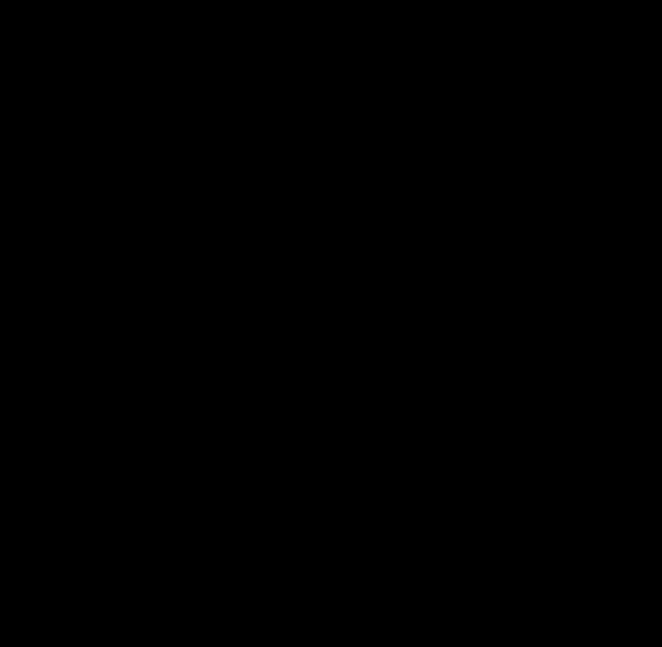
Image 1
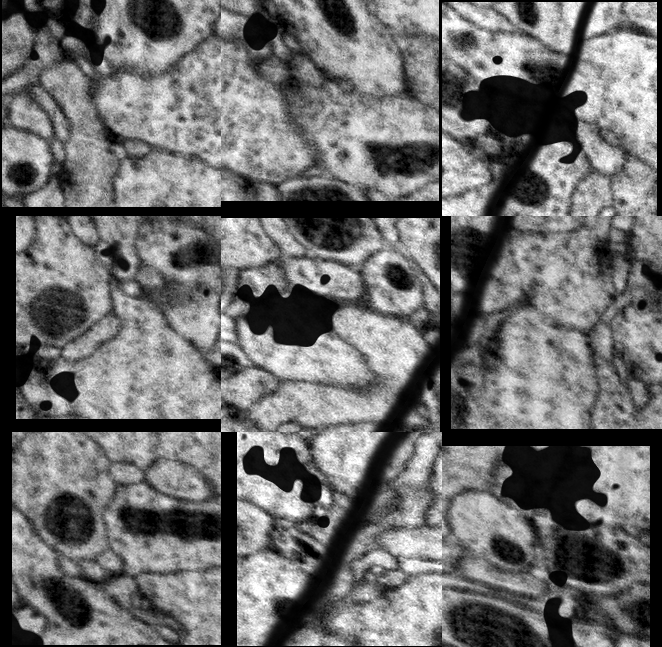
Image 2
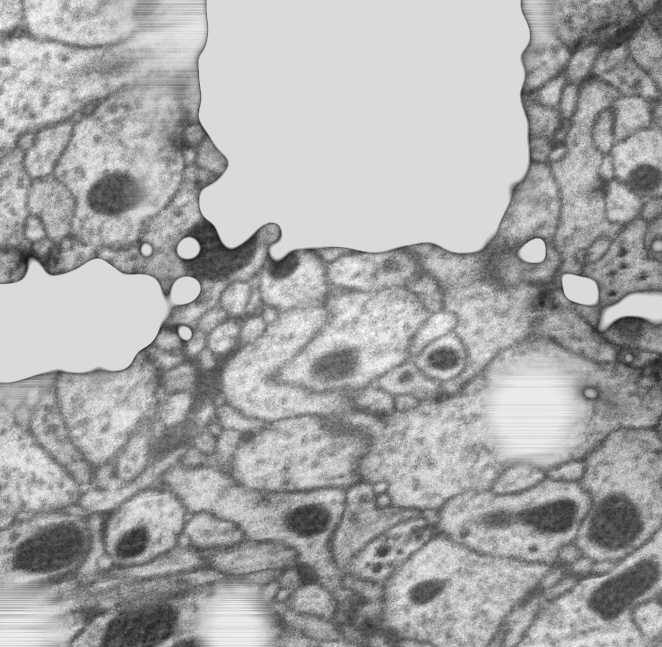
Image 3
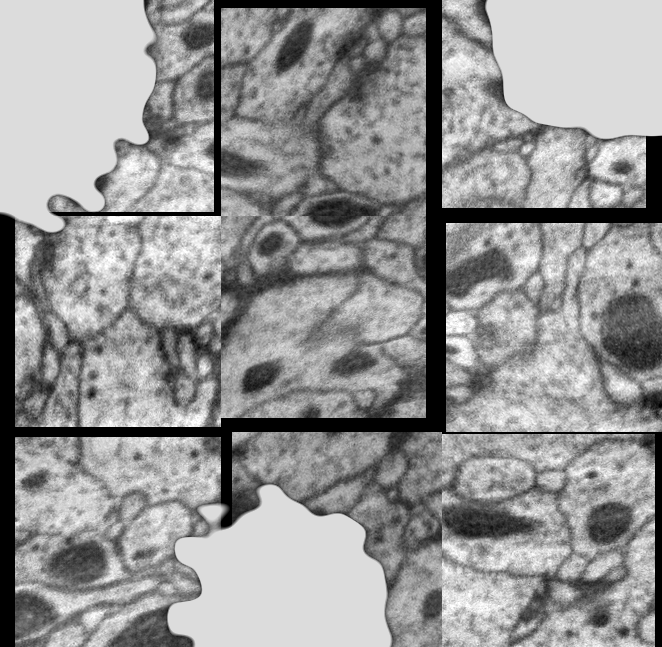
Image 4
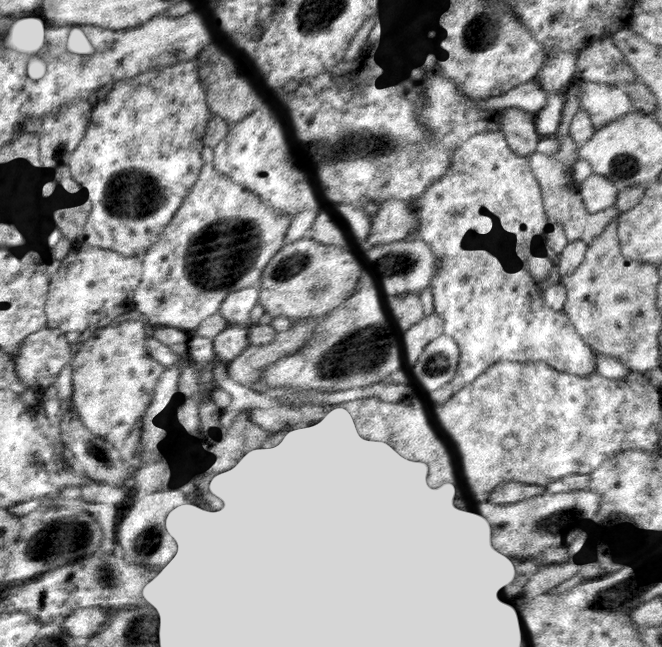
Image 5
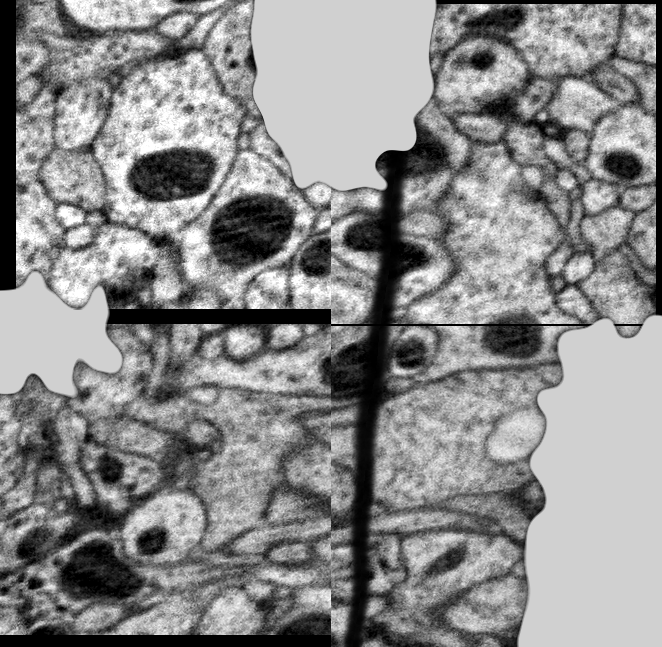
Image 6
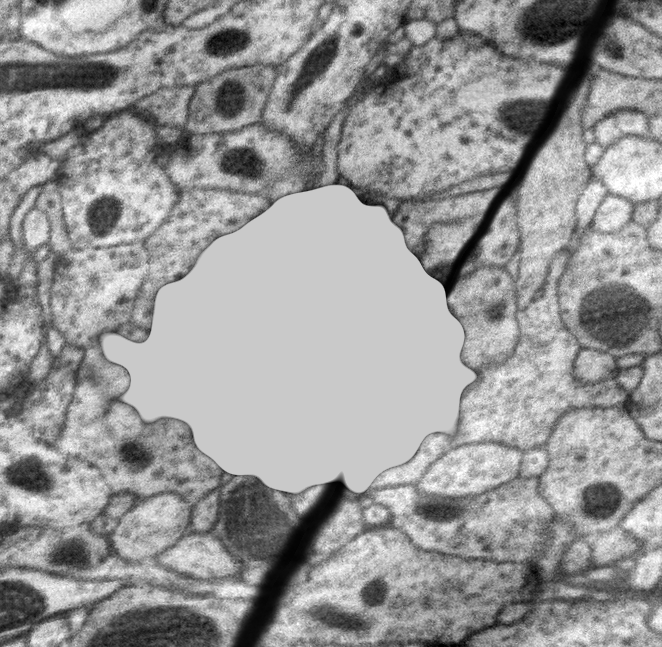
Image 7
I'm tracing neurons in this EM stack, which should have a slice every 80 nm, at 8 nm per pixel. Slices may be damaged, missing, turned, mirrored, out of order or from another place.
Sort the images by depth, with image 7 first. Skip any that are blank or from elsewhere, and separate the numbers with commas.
7, 4, 2, 3, 5, 6

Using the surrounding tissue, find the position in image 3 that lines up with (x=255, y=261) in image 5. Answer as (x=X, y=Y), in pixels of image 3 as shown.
(x=255, y=254)

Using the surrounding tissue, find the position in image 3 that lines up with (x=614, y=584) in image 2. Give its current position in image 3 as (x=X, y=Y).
(x=30, y=572)

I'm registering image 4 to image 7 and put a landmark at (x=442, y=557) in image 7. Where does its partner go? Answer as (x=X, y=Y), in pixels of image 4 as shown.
(x=465, y=573)

